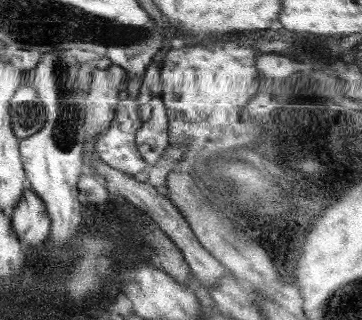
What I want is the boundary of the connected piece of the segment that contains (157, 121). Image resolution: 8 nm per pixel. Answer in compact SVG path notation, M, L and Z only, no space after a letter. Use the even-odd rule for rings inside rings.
M158 96L153 97L151 119L147 122L144 132L136 133L137 149L146 163L155 165L169 145L168 116L164 101Z

